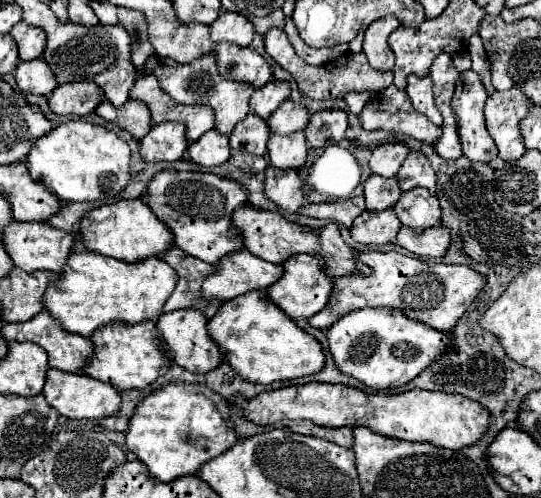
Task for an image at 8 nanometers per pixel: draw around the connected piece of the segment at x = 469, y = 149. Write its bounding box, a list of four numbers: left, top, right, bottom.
[451,70,499,164]

